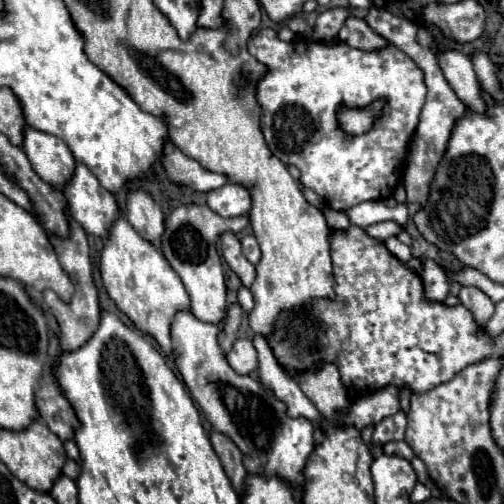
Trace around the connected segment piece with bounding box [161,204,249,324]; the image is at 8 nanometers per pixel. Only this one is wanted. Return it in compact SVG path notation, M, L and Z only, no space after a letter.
M179 206L175 208L169 218L165 220L165 236L161 240L161 252L171 264L171 268L179 274L183 280L189 296L191 296L191 312L203 322L209 324L221 324L227 316L227 292L225 292L225 278L221 260L215 248L217 238L225 230L241 230L239 226L247 226L249 216L235 216L235 218L223 218L209 210L207 206Z

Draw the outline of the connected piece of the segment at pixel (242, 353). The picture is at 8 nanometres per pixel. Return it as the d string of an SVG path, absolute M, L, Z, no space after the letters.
M239 338L233 344L233 350L227 356L227 362L233 366L235 372L239 374L253 374L257 370L257 350L251 340Z

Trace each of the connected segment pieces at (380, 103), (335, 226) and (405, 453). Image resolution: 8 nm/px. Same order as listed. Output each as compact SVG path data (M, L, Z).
M377 98L367 106L357 106L357 108L351 108L351 106L345 106L345 104L339 106L337 108L339 128L345 134L351 134L351 136L359 136L359 134L369 132L373 128L375 120L383 116L385 104L387 104L385 98Z
M329 206L323 208L323 216L325 216L325 220L327 220L327 226L329 226L333 232L345 232L345 230L351 226L349 220L347 220L347 216L345 216L345 212L337 212L337 210L329 208Z
M395 440L395 442L387 442L385 446L383 446L383 450L385 450L385 454L395 454L395 456L403 456L403 458L407 458L407 460L411 460L413 458L413 450L403 442L403 440Z

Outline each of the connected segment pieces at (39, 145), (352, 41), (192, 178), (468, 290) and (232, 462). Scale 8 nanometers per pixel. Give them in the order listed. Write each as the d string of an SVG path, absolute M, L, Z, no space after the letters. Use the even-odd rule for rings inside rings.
M25 126L23 152L37 176L47 184L63 188L73 178L77 162L61 138Z
M349 16L339 32L339 40L345 42L351 48L363 50L363 52L373 52L373 50L383 50L389 46L389 42L379 36L365 20Z
M171 142L165 144L165 152L163 152L163 158L161 158L161 164L163 164L163 168L167 170L167 176L173 182L191 186L193 190L199 190L199 192L209 192L209 190L221 188L223 184L229 182L229 178L225 174L203 170L193 158L185 156Z
M463 286L459 292L459 300L481 326L485 326L495 312L495 304L491 302L491 298L475 286Z
M211 432L211 444L213 444L213 450L215 454L219 456L221 460L221 466L225 470L225 474L229 476L235 492L239 496L245 494L245 480L247 480L247 472L243 468L243 462L241 462L241 452L239 448L227 438L227 436L221 436L219 432Z

